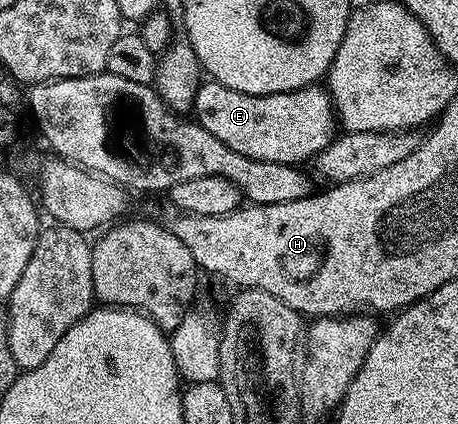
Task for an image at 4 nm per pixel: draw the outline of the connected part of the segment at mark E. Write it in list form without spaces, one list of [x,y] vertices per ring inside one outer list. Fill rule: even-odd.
[[[216,82],[202,83],[195,94],[192,115],[196,123],[207,130],[223,146],[255,158],[259,162],[283,162],[304,165],[304,160],[312,161],[335,139],[335,113],[333,100],[321,86],[300,88],[283,94],[243,94]]]

